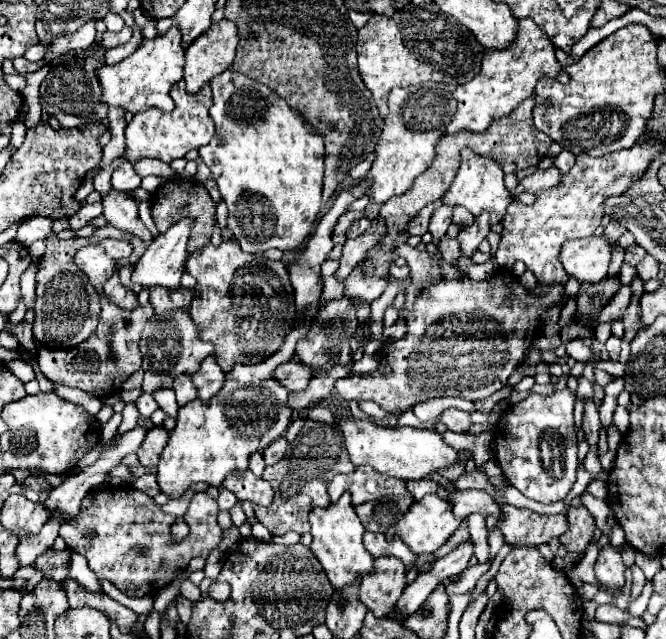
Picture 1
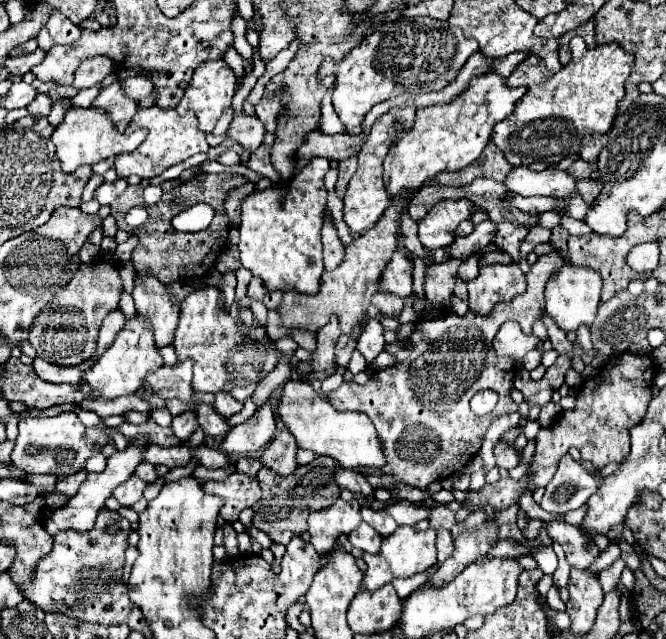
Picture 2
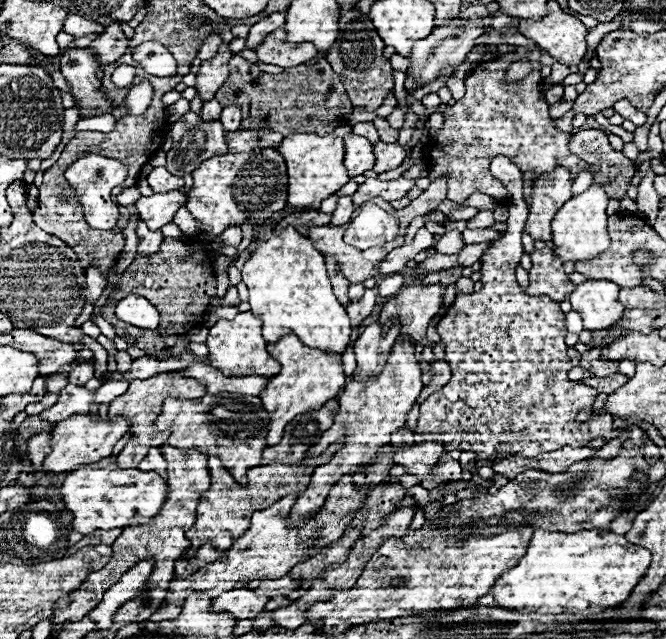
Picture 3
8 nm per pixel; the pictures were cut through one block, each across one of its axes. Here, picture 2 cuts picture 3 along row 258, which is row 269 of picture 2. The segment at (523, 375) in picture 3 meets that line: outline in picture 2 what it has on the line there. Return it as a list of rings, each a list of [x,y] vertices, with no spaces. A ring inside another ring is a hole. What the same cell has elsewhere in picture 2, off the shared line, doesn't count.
[[[518,264],[482,266],[478,278],[468,282],[468,306],[476,314],[490,314],[496,304],[510,302],[526,292],[526,276]]]

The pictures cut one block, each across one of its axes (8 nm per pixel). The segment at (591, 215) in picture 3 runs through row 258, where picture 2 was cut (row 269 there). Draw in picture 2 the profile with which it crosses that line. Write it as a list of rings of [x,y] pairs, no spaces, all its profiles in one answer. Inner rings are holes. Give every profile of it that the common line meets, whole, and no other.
[[[564,264],[562,270],[554,274],[546,284],[546,314],[564,332],[574,332],[582,324],[590,326],[600,302],[600,288],[602,288],[602,278],[598,272],[582,266]]]

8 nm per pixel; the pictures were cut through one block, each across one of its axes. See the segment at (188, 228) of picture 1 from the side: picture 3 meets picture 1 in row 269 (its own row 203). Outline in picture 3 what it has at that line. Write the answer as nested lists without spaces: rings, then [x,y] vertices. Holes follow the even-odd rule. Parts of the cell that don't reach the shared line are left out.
[[[172,190],[172,192],[142,196],[140,200],[136,200],[134,206],[138,216],[148,224],[148,228],[160,230],[164,224],[172,222],[174,214],[184,204],[186,204],[186,192]]]

